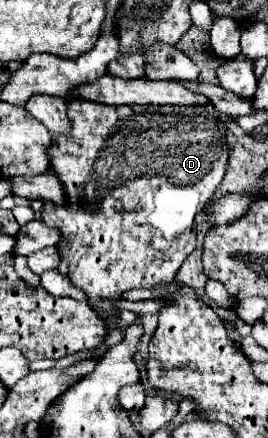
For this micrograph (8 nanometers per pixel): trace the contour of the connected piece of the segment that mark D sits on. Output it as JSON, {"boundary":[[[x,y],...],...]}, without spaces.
{"boundary":[[[70,97],[66,99],[68,105],[68,119],[72,121],[72,131],[68,135],[56,135],[52,139],[52,149],[48,149],[50,157],[50,171],[60,179],[64,185],[66,193],[66,205],[56,207],[52,203],[44,205],[42,211],[42,221],[50,227],[56,227],[60,231],[60,241],[58,241],[58,253],[64,261],[68,261],[68,277],[76,287],[80,287],[86,297],[90,299],[90,305],[98,311],[102,311],[104,319],[110,325],[110,319],[116,319],[118,309],[110,303],[120,299],[120,295],[128,289],[154,289],[162,283],[172,283],[180,265],[184,259],[194,251],[196,247],[196,215],[204,213],[214,191],[224,179],[226,173],[226,163],[228,163],[228,133],[224,121],[214,117],[214,107],[174,107],[174,105],[132,105],[132,107],[110,107],[102,103],[94,103],[88,99],[80,97]]]}

